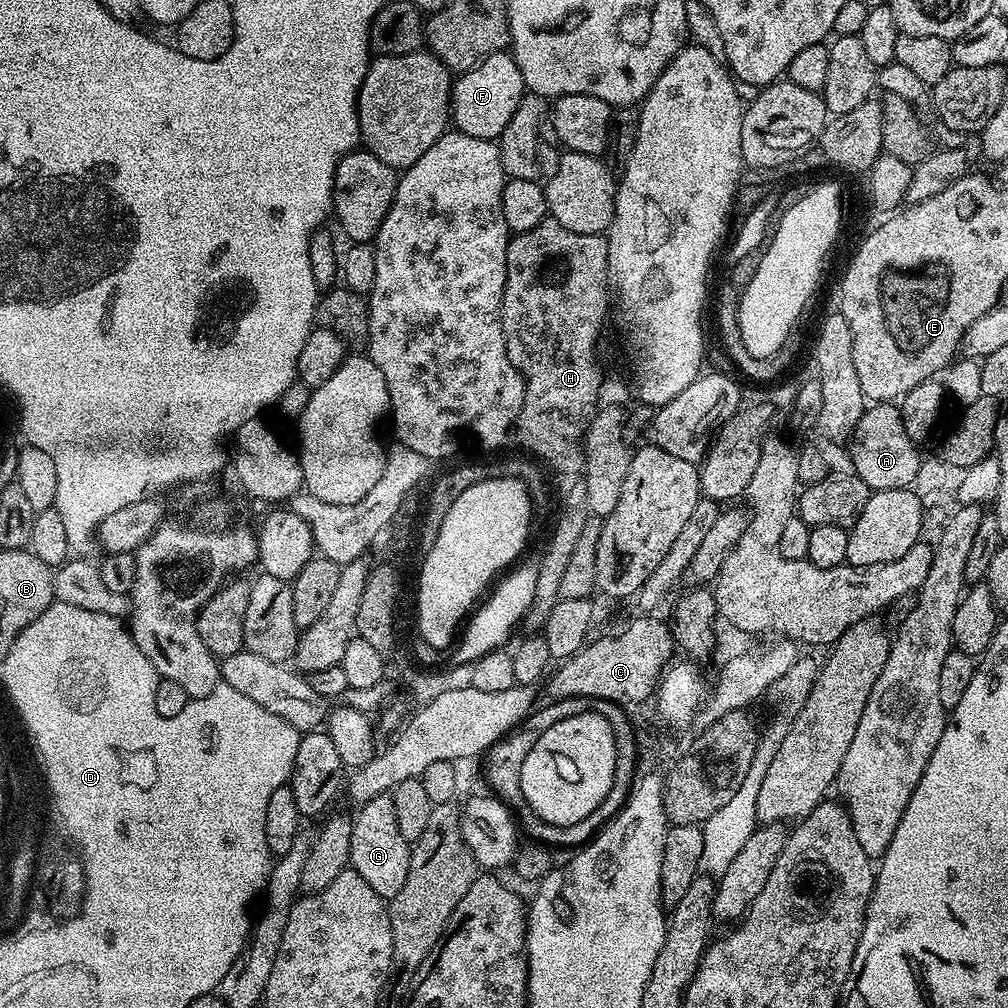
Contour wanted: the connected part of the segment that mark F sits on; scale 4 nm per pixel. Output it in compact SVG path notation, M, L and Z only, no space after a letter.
M511 51L495 52L486 57L478 66L471 68L469 72L461 72L455 77L452 85L451 123L455 131L470 134L470 138L499 141L502 130L506 130L510 118L514 118L514 110L518 110L518 102L522 102L524 95L526 95L526 89L522 70L518 70L518 62L512 57Z

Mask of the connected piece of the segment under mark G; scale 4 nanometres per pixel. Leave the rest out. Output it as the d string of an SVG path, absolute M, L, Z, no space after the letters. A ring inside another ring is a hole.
M391 795L370 798L370 802L359 805L355 811L352 816L348 863L373 888L374 894L385 898L396 896L406 882L412 849L410 842L402 838L402 830L398 830L398 817L394 815Z

